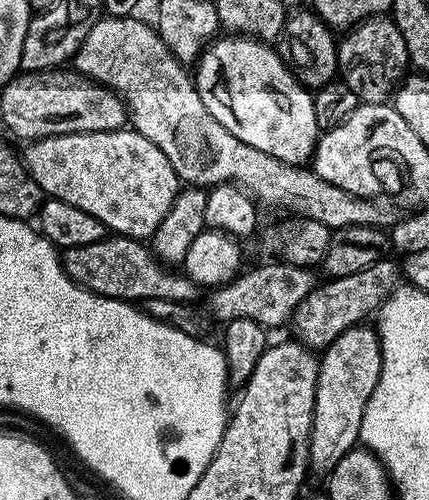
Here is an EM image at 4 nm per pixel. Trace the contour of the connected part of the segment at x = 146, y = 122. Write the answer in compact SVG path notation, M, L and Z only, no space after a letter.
M103 16L96 19L75 52L73 66L122 97L132 129L165 154L184 185L212 188L218 184L237 184L260 205L288 208L296 212L296 217L316 220L330 230L349 226L387 230L395 224L394 207L386 208L375 198L349 194L341 190L341 186L322 180L310 167L286 164L273 158L273 154L265 154L265 150L241 142L241 138L233 138L206 109L186 65L173 57L152 25L136 18Z

